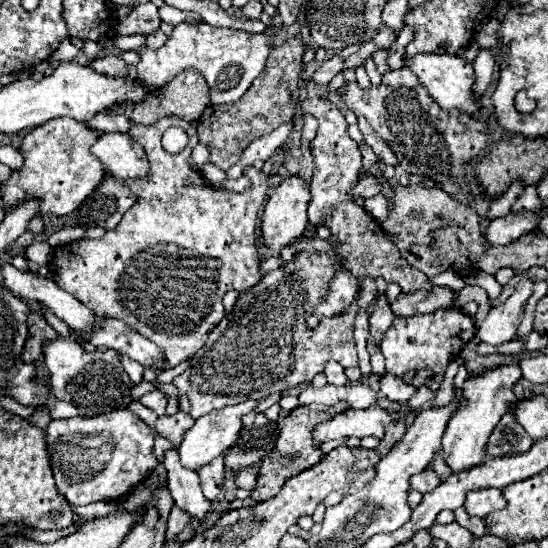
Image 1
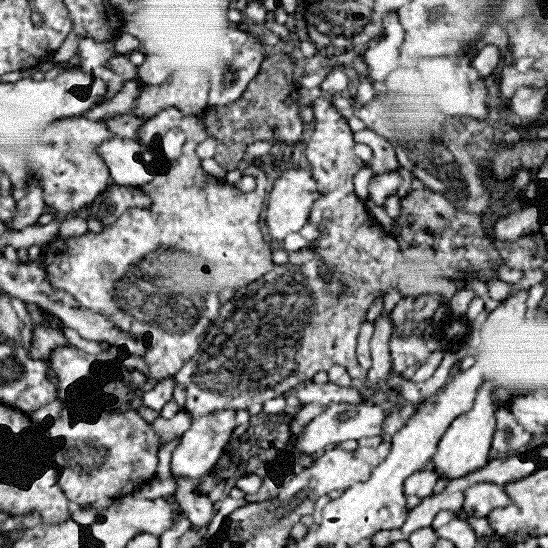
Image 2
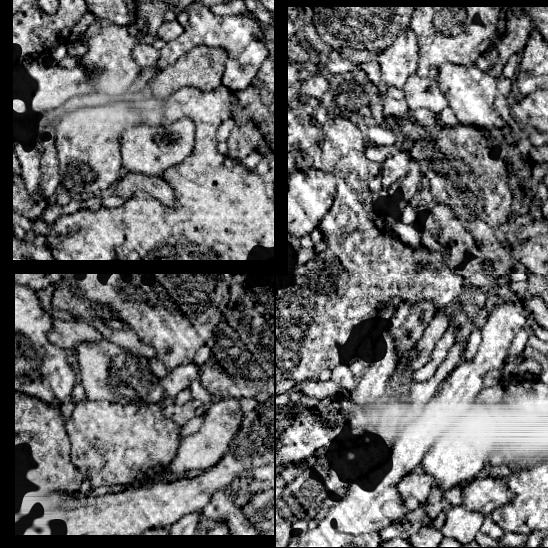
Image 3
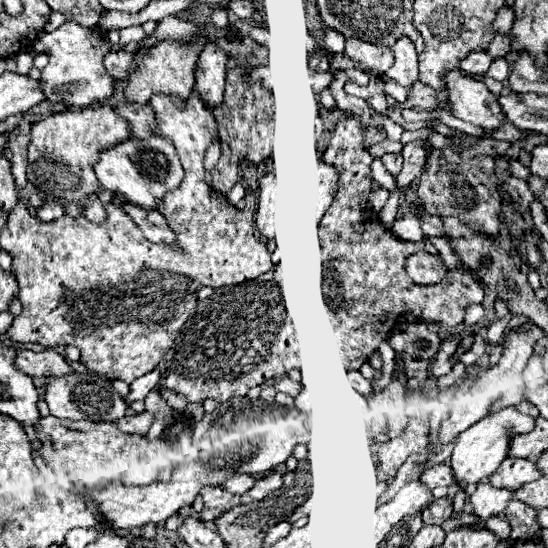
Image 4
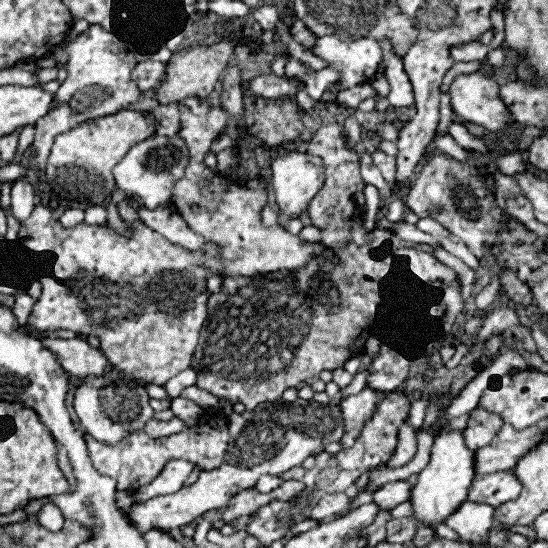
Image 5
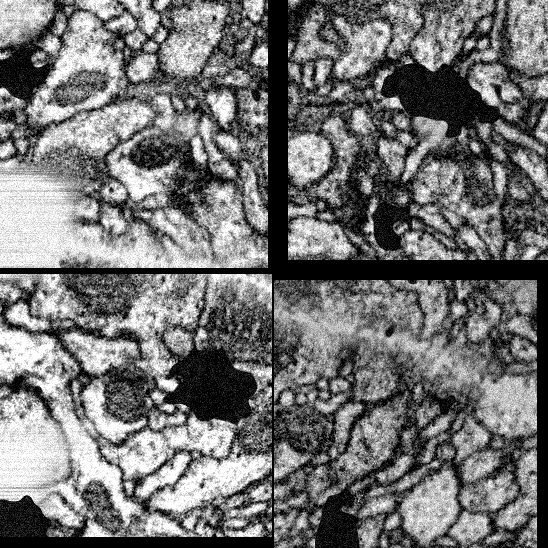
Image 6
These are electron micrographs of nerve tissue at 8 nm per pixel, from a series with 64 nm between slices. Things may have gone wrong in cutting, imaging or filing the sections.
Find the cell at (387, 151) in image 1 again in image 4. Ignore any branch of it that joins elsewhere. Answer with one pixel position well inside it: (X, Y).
(393, 164)

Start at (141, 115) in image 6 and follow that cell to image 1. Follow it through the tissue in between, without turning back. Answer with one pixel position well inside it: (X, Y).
(59, 171)

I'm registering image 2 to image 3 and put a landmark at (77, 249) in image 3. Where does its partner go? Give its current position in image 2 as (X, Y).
(65, 264)

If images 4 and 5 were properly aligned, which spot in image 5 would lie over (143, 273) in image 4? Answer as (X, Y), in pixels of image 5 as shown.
(154, 266)

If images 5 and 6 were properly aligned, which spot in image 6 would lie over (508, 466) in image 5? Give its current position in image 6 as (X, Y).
(502, 474)

